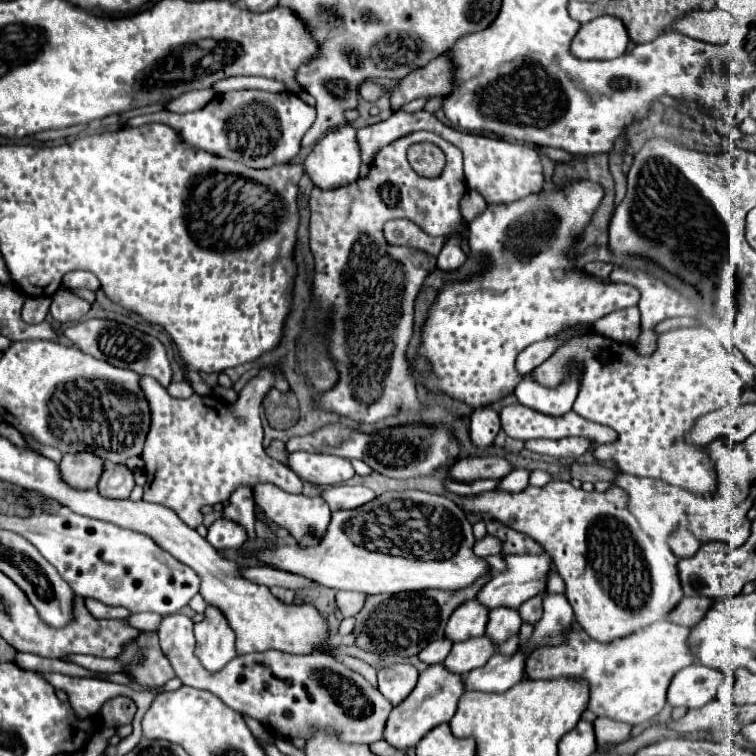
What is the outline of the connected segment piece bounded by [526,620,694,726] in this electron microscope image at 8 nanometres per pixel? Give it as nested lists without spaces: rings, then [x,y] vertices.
[[[662,620],[612,642],[598,642],[590,638],[578,622],[572,622],[562,644],[540,646],[530,654],[526,660],[526,672],[532,680],[586,680],[590,688],[588,710],[596,716],[636,726],[652,720],[664,708],[672,676],[694,662],[686,644],[688,634],[690,628]]]

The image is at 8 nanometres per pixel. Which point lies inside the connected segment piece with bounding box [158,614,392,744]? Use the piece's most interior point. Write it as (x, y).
(296, 695)

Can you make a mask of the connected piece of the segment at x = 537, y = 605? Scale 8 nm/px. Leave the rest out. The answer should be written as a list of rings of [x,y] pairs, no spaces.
[[[534,596],[534,598],[526,600],[526,602],[518,608],[518,614],[520,614],[522,622],[534,626],[534,624],[542,618],[542,602],[540,602],[540,596]]]

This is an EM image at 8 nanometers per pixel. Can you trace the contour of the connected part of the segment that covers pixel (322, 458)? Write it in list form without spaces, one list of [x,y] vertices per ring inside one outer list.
[[[292,452],[288,454],[288,468],[310,484],[338,484],[354,476],[350,460],[330,454]]]

